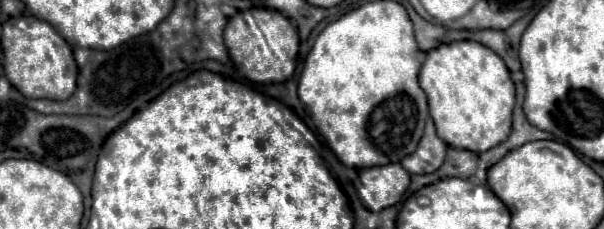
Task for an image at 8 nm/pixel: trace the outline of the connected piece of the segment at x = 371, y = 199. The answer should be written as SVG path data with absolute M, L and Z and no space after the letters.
M401 163L361 169L354 182L364 206L373 212L397 205L407 191L411 179Z

